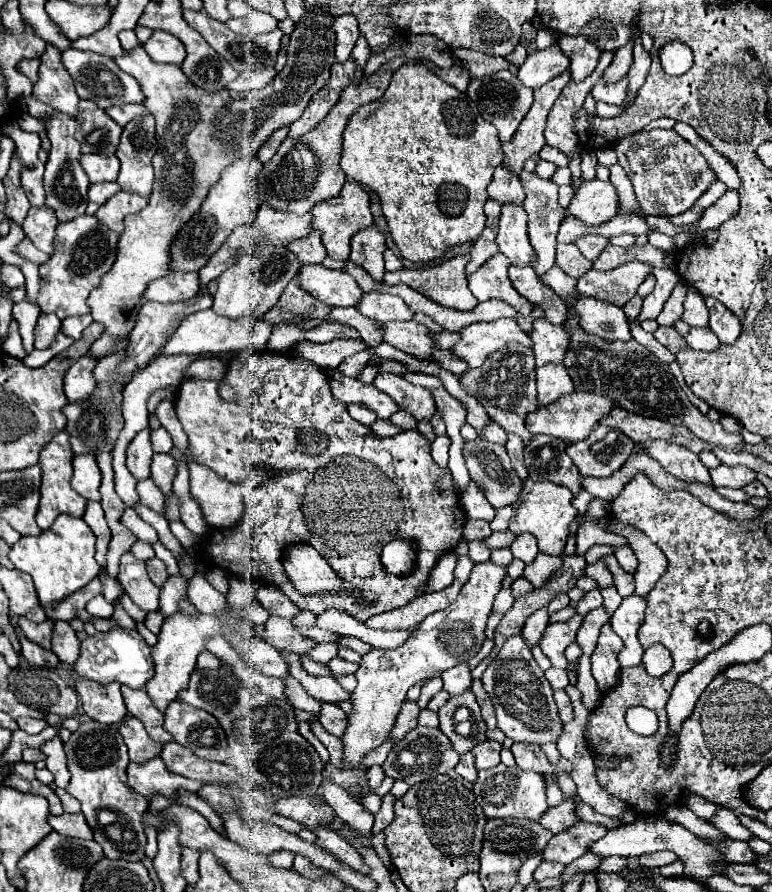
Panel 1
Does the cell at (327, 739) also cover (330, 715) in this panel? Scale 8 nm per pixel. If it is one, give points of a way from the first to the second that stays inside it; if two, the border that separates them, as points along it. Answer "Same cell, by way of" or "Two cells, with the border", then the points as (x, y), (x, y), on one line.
Two cells, with the border (317, 717), (319, 718), (321, 725), (323, 725), (323, 727), (329, 733), (331, 733), (331, 735), (341, 738)

